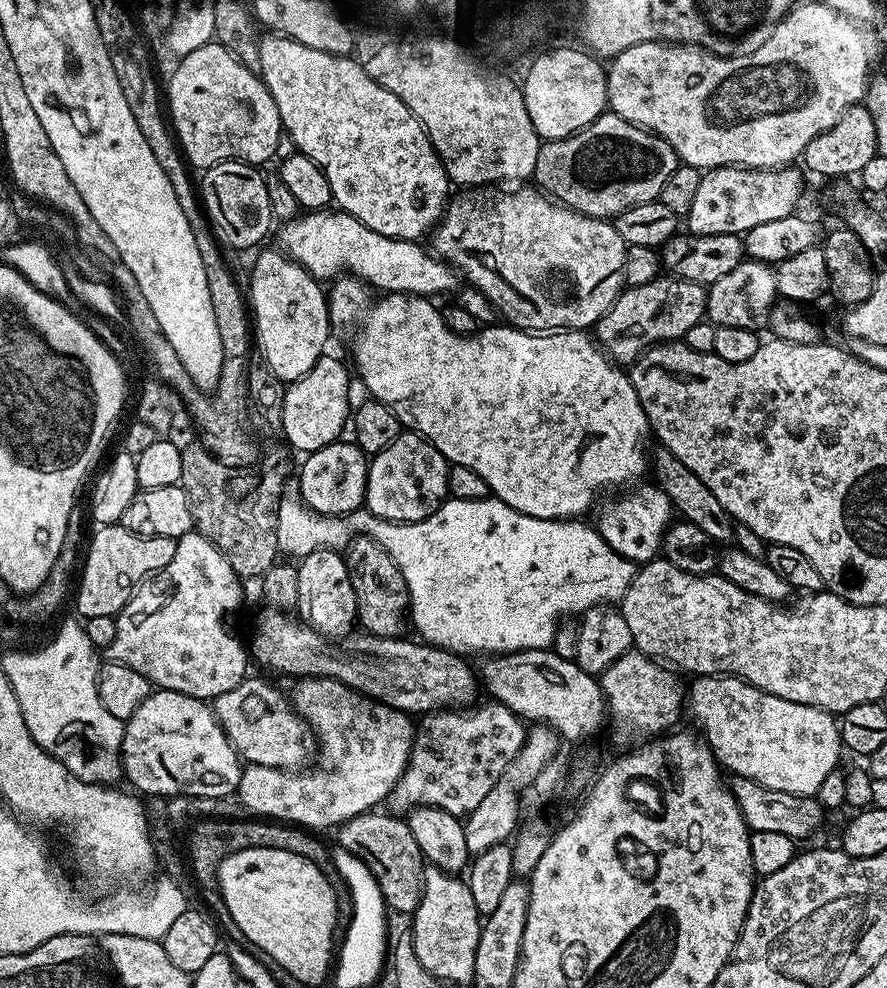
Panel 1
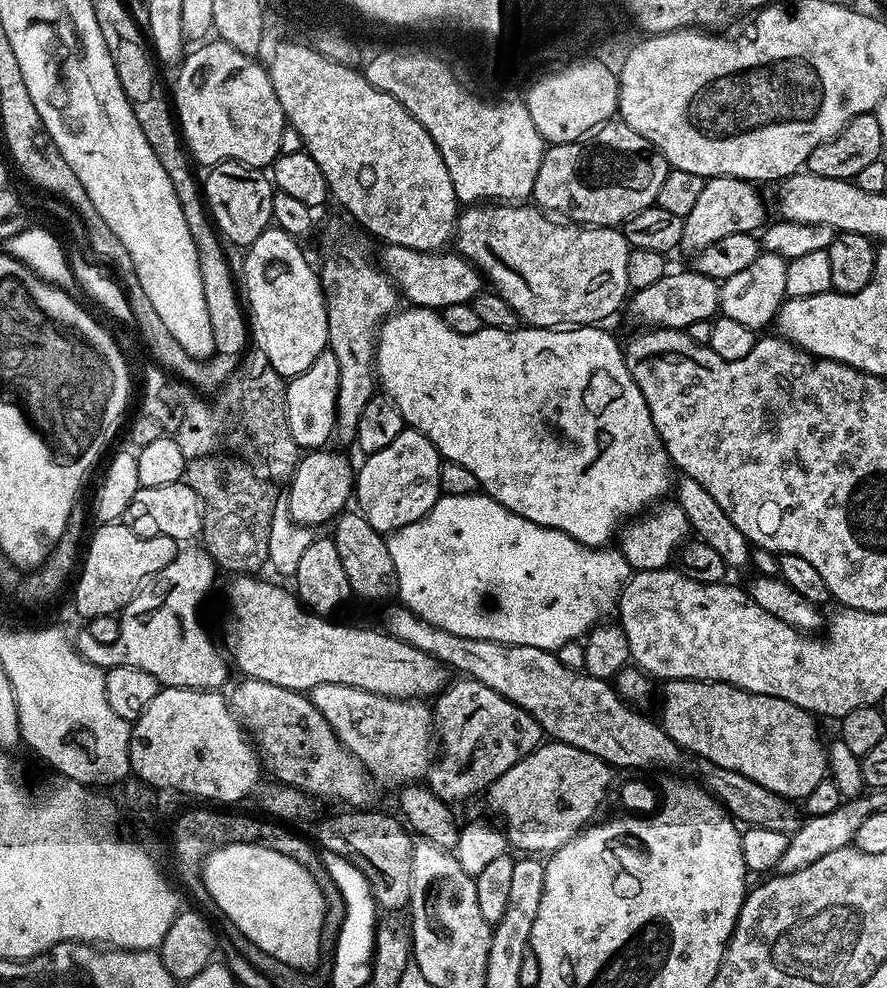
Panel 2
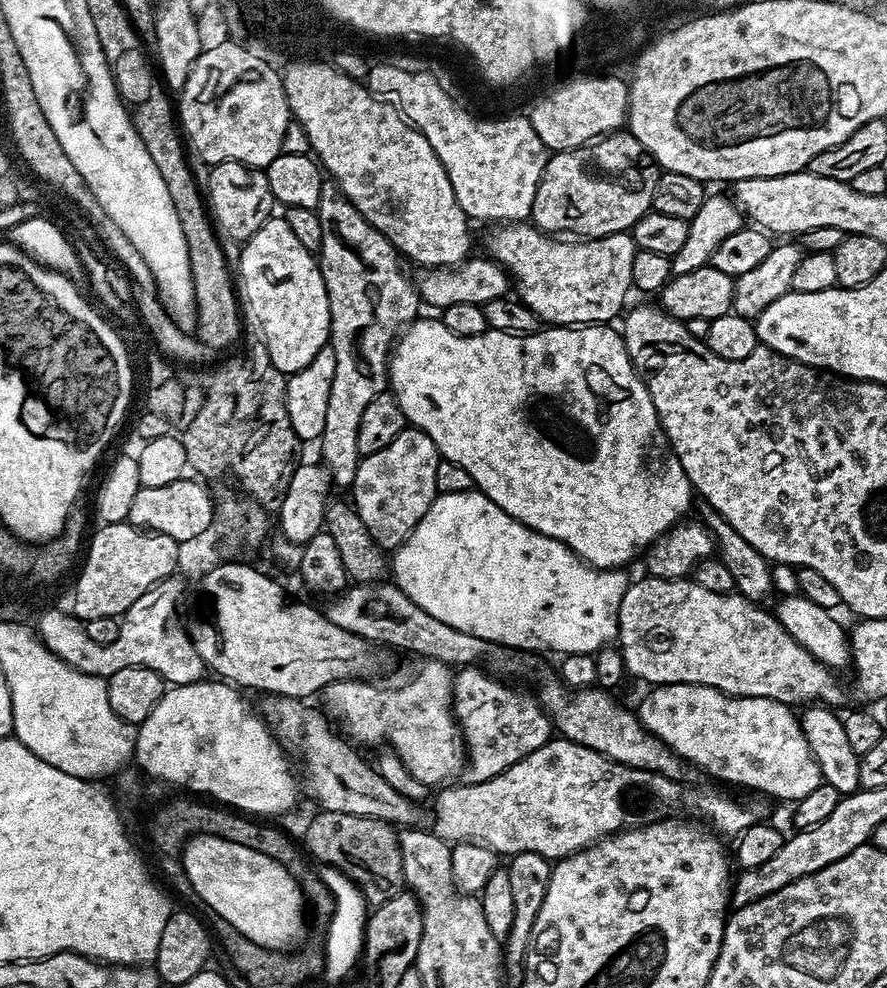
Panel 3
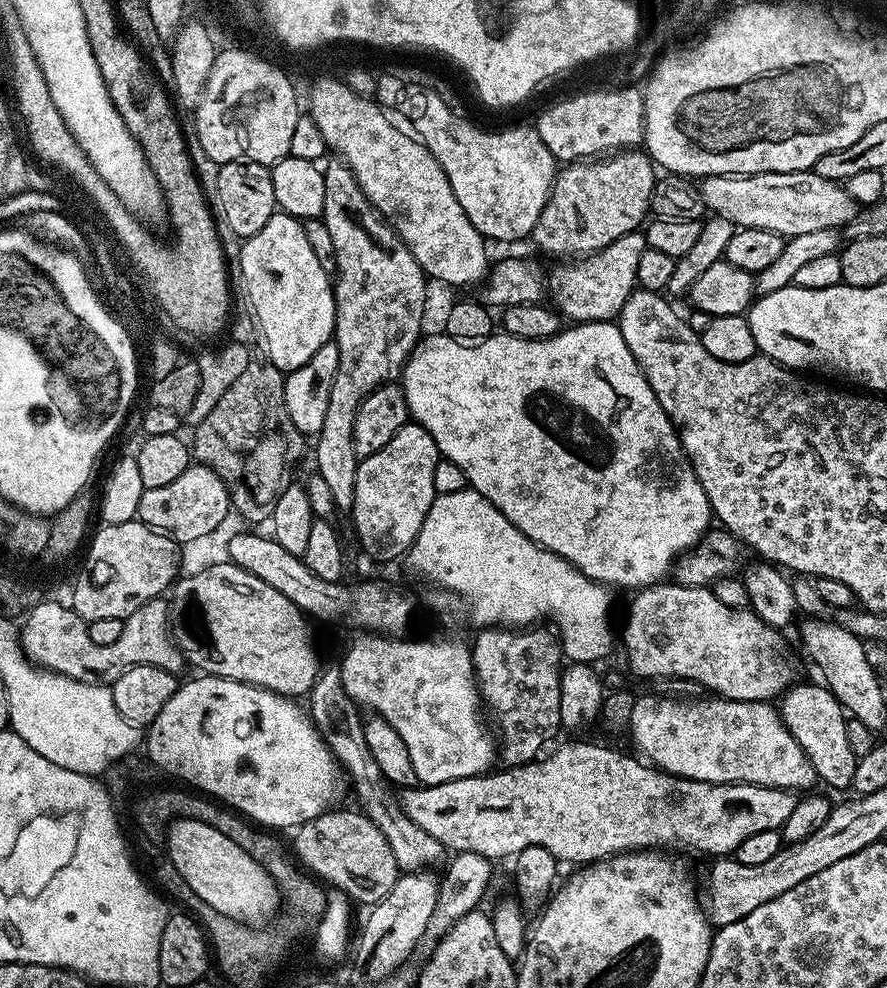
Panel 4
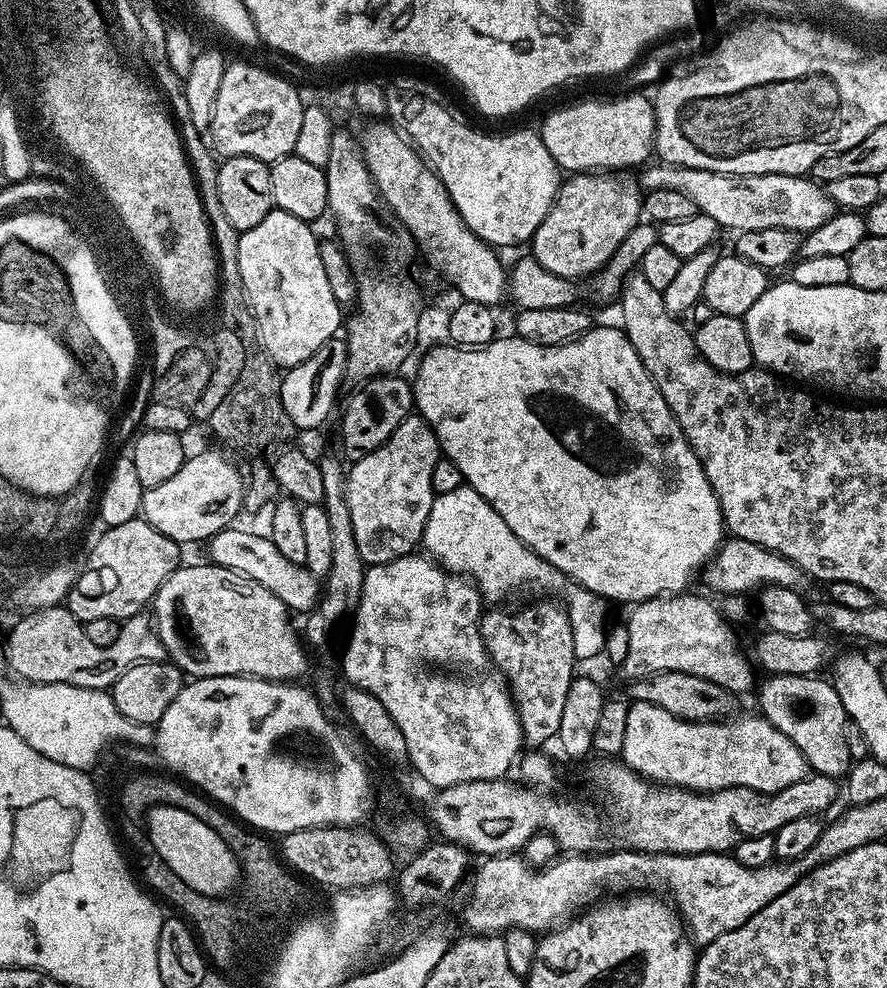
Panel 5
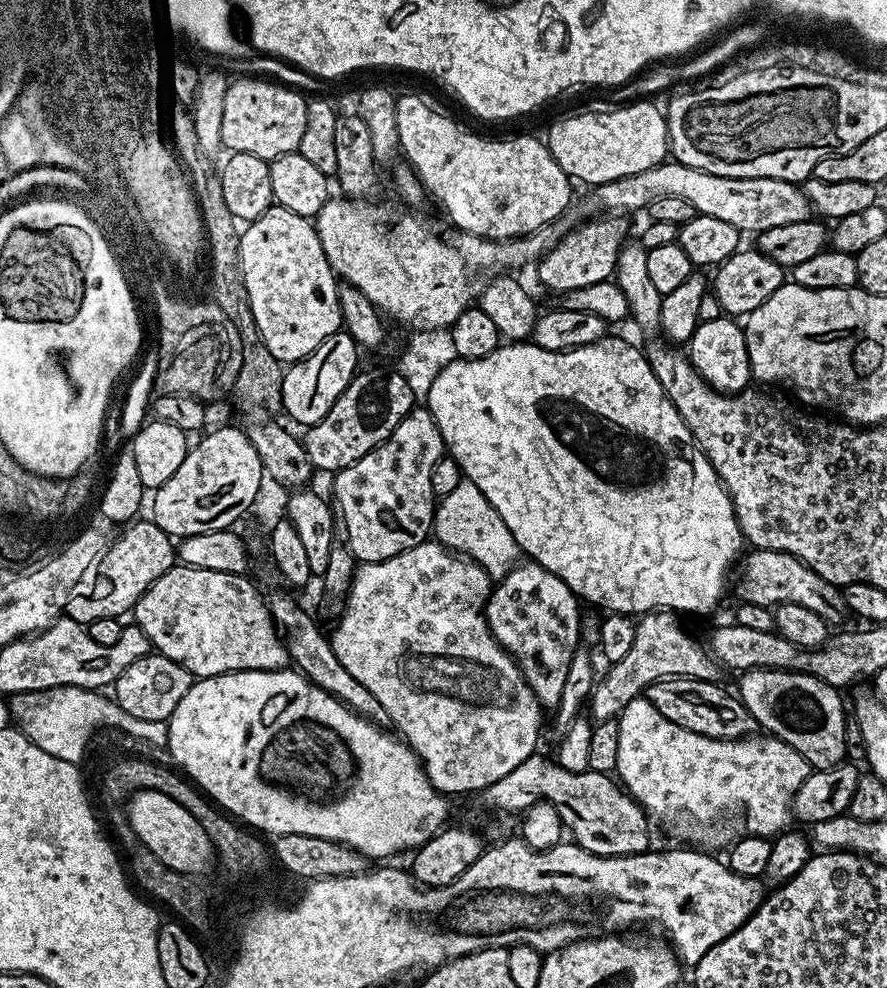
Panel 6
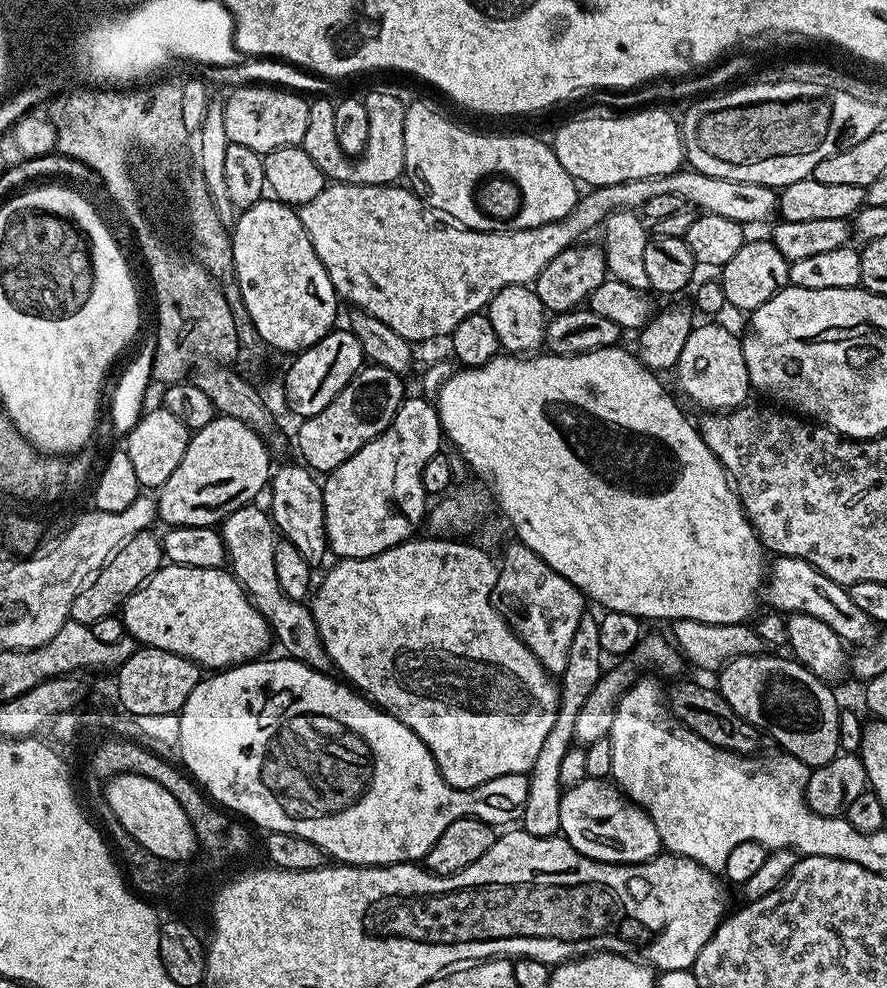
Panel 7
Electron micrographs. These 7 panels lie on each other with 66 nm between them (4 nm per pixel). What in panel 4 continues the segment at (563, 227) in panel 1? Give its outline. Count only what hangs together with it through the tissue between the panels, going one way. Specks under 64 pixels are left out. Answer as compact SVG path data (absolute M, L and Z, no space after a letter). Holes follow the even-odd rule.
M637 230L618 238L610 246L579 262L560 262L546 280L551 303L561 317L572 322L612 320L619 317L626 298L637 291L638 261L642 259L646 245L643 231Z

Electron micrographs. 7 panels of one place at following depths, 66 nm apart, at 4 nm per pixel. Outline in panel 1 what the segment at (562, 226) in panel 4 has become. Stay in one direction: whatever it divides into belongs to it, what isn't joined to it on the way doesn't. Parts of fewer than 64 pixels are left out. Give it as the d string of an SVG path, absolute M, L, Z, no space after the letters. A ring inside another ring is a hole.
M601 110L571 132L566 132L563 136L547 137L537 147L534 180L536 176L537 182L541 184L537 185L565 208L573 208L583 216L615 218L627 208L659 200L662 186L666 186L666 178L670 178L670 174L681 163L680 149L659 129L641 124L630 116L621 116L618 112Z

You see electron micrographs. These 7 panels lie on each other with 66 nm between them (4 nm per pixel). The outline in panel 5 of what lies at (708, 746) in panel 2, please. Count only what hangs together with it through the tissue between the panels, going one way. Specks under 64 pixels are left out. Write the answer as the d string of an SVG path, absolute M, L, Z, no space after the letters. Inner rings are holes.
M650 702L633 703L626 718L625 746L622 753L623 763L633 768L638 775L654 784L670 784L673 788L689 788L691 792L714 793L723 788L749 788L755 792L774 793L798 782L809 775L806 758L782 734L782 730L759 714L741 715L723 722L711 720L680 720Z

